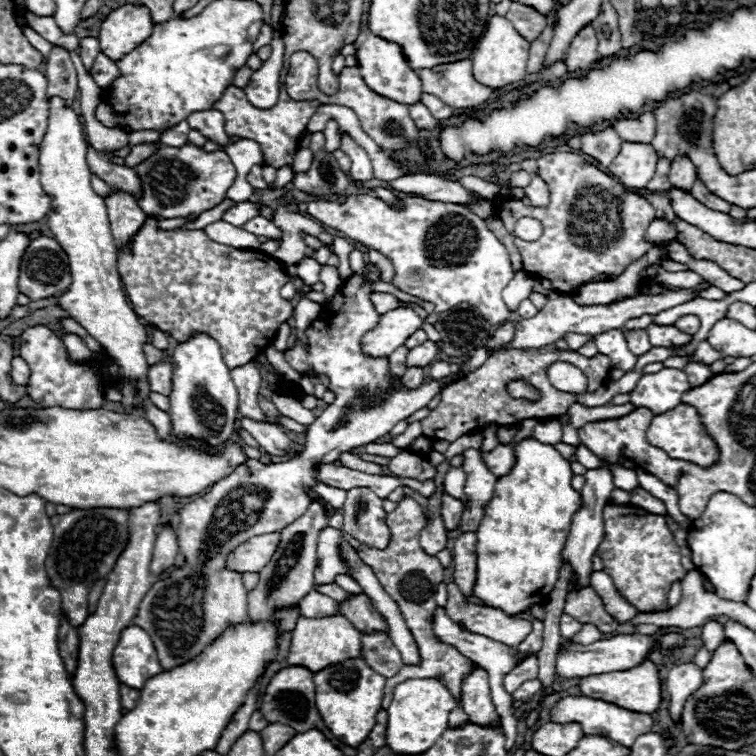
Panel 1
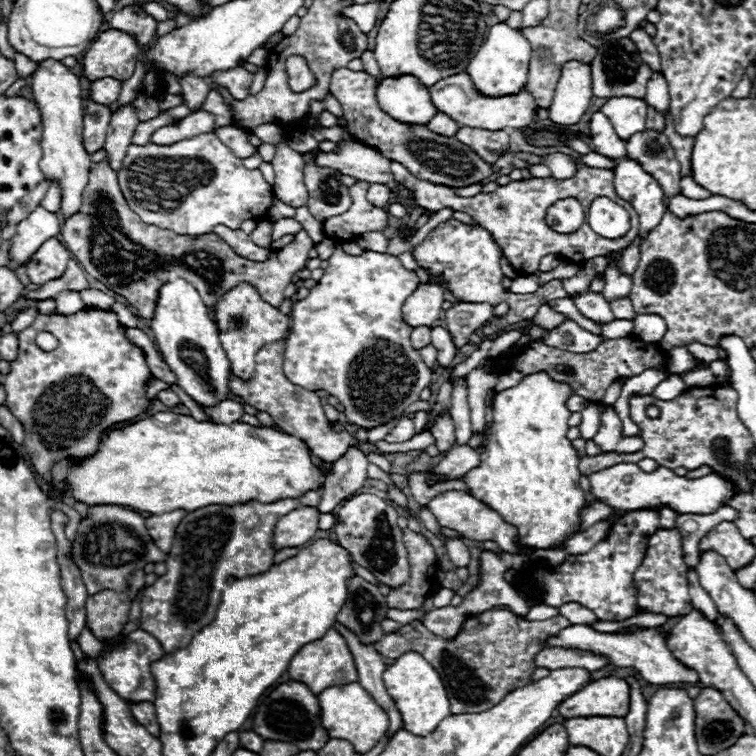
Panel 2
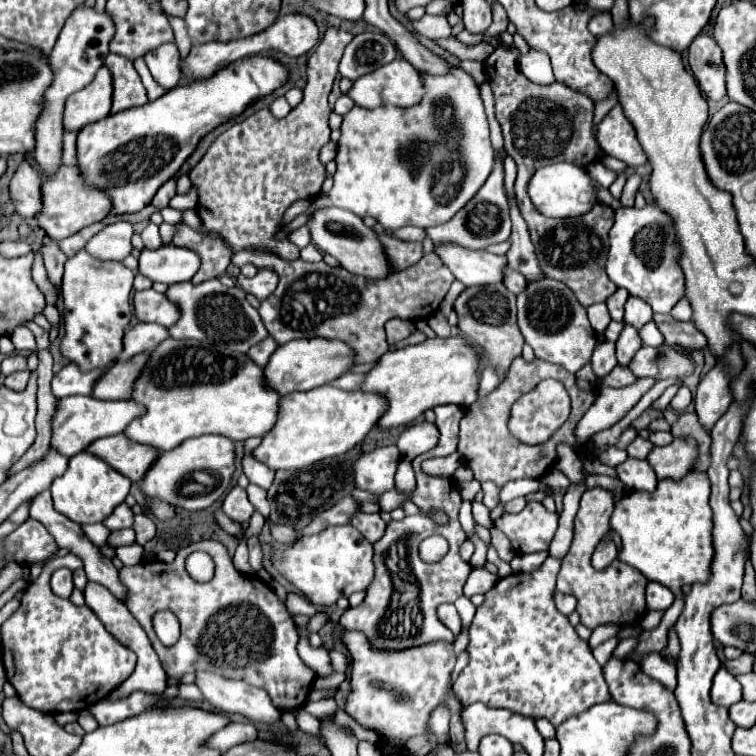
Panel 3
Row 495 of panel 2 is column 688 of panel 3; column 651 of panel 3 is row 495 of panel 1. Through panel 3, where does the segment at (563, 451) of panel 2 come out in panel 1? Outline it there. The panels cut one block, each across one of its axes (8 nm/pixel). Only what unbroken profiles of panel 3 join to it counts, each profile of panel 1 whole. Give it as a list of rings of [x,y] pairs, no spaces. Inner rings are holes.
[[[526,438],[518,446],[514,446],[514,452],[516,452],[514,470],[498,478],[494,496],[486,508],[486,518],[482,518],[480,528],[476,532],[478,562],[476,562],[476,584],[474,584],[474,596],[478,600],[482,600],[486,606],[502,608],[508,616],[526,612],[532,604],[546,602],[546,598],[554,590],[554,584],[558,582],[562,566],[560,550],[566,544],[572,516],[582,506],[580,492],[576,492],[570,486],[572,480],[570,462],[564,460],[552,444],[542,444],[532,438]],[[642,488],[632,490],[630,496],[632,496],[632,504],[634,504],[634,506],[638,506],[638,508],[650,512],[650,514],[658,514],[658,516],[666,516],[666,514],[668,514],[664,502],[658,500],[658,498],[654,498],[652,494],[648,494],[648,492],[642,490]]]

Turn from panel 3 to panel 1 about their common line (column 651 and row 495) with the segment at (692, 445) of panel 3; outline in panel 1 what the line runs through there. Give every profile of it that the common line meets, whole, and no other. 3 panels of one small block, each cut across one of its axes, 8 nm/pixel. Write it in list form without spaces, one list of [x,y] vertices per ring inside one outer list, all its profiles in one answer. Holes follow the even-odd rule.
[[[450,468],[444,476],[444,488],[446,492],[450,492],[454,498],[460,498],[462,502],[466,500],[466,494],[464,494],[464,484],[466,484],[466,472],[464,468]]]

